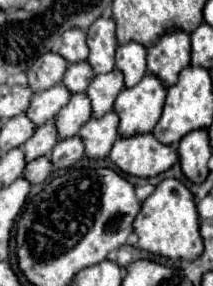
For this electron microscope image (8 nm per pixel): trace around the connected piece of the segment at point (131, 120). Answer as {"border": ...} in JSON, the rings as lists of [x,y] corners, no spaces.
{"border":[[[147,72],[133,88],[123,88],[115,100],[115,112],[121,118],[121,136],[151,132],[161,116],[165,96],[167,86],[151,72]]]}

